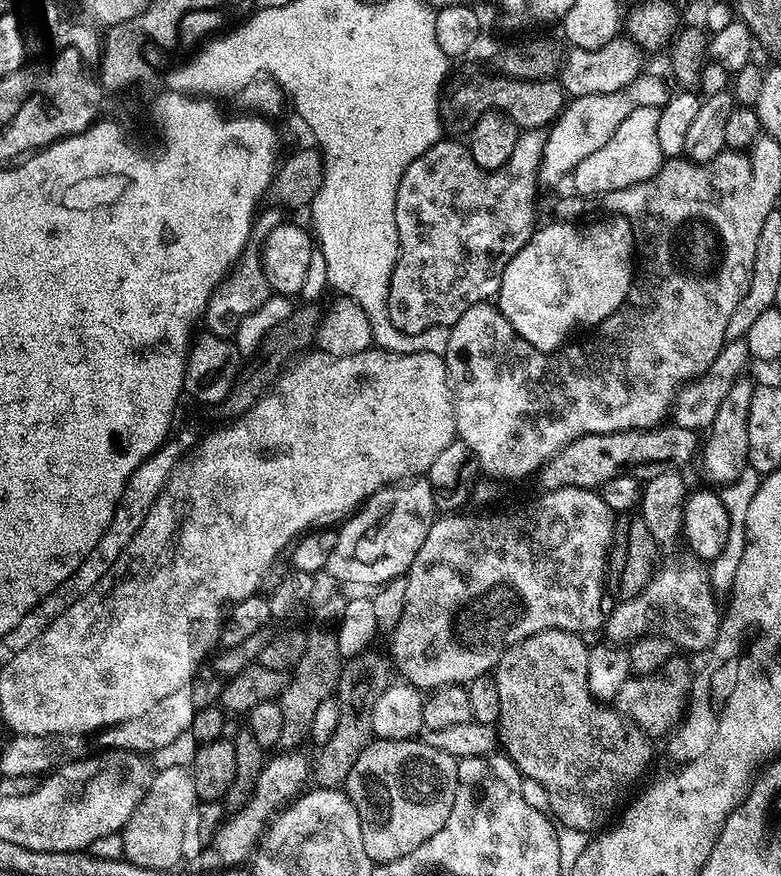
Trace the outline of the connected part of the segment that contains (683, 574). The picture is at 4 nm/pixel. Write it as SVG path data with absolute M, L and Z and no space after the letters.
M703 567L662 568L653 575L644 591L629 600L620 600L613 612L611 609L602 625L602 632L616 646L641 640L643 636L661 636L685 653L707 653L720 633L722 619L721 609L720 612L716 609L718 600L708 581L707 571Z

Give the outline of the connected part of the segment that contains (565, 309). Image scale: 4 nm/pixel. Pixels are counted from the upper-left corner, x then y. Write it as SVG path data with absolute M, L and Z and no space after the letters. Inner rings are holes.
M612 214L607 218L609 220L594 221L589 228L584 228L581 232L572 222L548 224L545 228L544 225L537 227L526 246L522 246L522 250L518 250L514 258L510 258L500 279L498 307L510 322L510 326L514 326L516 333L539 352L555 352L569 343L571 336L568 335L571 332L576 332L579 328L595 328L607 316L614 314L614 310L624 305L634 279L636 239L625 216Z

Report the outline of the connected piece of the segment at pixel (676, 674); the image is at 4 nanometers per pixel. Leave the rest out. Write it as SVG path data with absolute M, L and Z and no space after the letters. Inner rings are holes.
M680 654L672 656L666 666L650 676L633 675L624 683L622 690L618 690L614 701L615 711L628 723L642 729L649 738L667 737L684 719L688 697L692 694L694 668L692 672L691 666L683 658Z

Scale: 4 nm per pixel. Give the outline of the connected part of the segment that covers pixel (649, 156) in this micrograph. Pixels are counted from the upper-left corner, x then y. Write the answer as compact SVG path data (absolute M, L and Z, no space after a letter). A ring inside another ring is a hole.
M642 106L634 110L614 130L614 138L602 146L602 150L594 150L590 158L582 158L578 166L572 171L570 183L581 197L588 196L603 197L606 192L633 188L638 182L649 180L656 172L660 171L660 165L665 163L666 157L662 154L662 146L658 144L658 118L660 109Z

